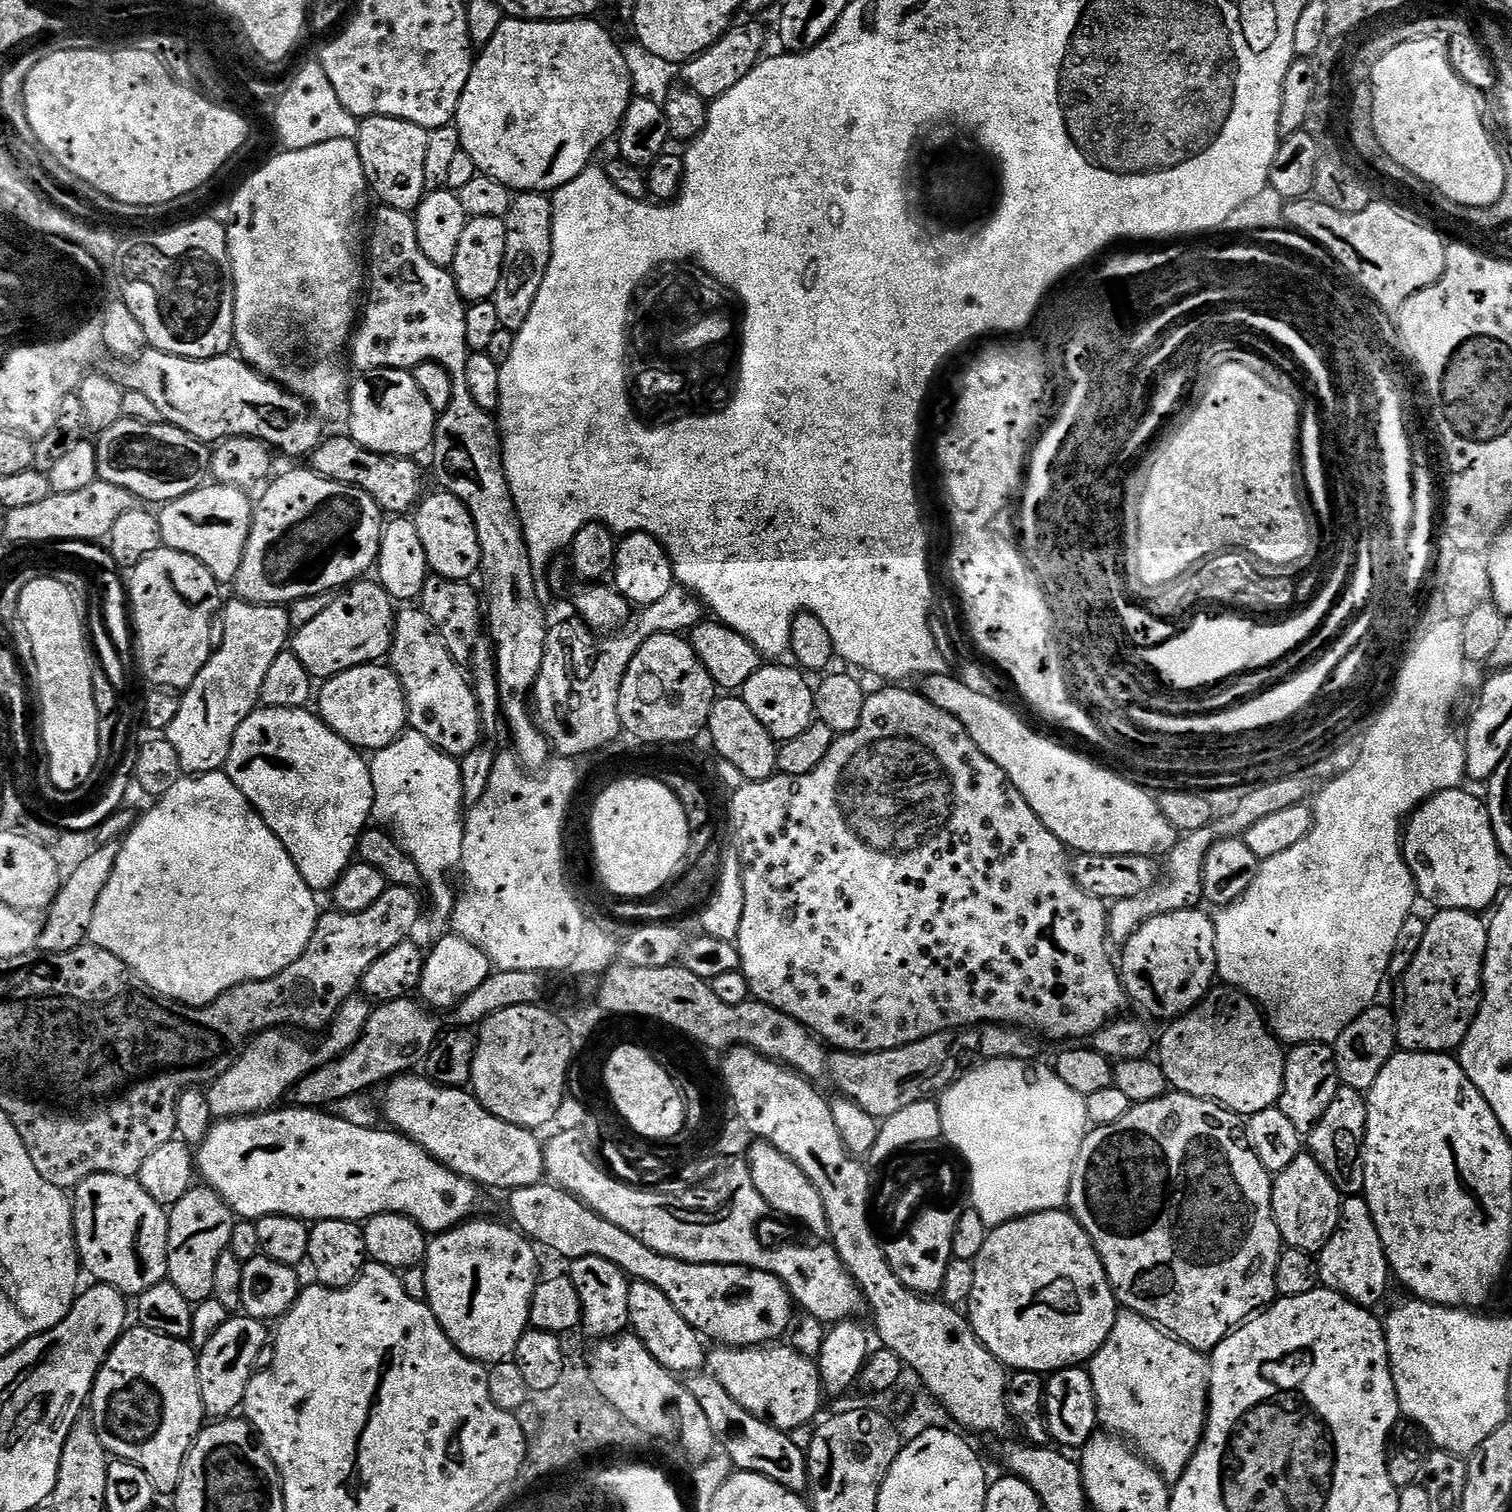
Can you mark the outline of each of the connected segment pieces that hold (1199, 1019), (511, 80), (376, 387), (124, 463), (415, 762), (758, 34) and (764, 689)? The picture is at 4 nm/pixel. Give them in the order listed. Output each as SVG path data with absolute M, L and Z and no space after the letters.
M1227 986L1213 987L1197 1008L1192 1008L1185 1016L1179 1016L1165 1028L1168 1029L1158 1036L1158 1063L1175 1091L1212 1100L1241 1118L1251 1118L1262 1110L1279 1105L1284 1089L1286 1052L1281 1041L1276 1039L1260 1005L1245 992Z
M506 18L502 22L502 26L498 26L498 30L494 34L494 38L490 38L490 42L483 45L479 49L478 55L475 57L472 73L470 78L466 82L466 90L462 90L462 98L458 102L458 110L456 111L456 119L454 121L458 134L460 135L460 147L466 154L470 154L470 158L474 158L474 166L476 167L477 173L481 176L489 176L494 178L498 182L502 182L506 187L515 190L517 193L522 192L543 192L545 194L551 193L557 188L566 186L566 182L570 182L574 178L578 178L578 174L582 174L586 169L593 163L592 155L607 142L608 139L615 137L620 130L620 123L624 120L624 115L629 106L632 105L634 99L633 86L631 82L631 76L627 72L626 62L624 61L623 54L621 52L621 45L616 45L612 41L612 36L603 28L600 24L595 24L595 19L592 18L581 18L578 20L526 20L523 18Z
M379 368L359 373L350 384L351 408L352 417L348 420L347 431L353 440L366 446L366 450L374 450L387 456L416 458L419 457L419 452L427 453L432 447L432 439L436 437L438 413L434 406L430 406L430 402L426 402L426 394L418 390L418 382L414 382L411 371L402 368Z
M122 419L114 426L110 426L110 430L99 433L95 445L98 454L99 479L110 482L114 486L122 486L122 490L126 490L137 501L147 502L149 505L156 504L152 506L163 506L169 500L182 498L186 494L204 487L210 480L212 452L209 445L186 434L186 430L175 428L173 424L165 422L147 424Z
M406 730L397 740L390 742L390 746L386 746L371 757L370 767L376 795L372 815L381 825L387 826L399 837L404 849L411 856L417 858L425 856L428 860L448 860L451 856L459 857L464 841L466 815L460 760L438 750L422 734Z
M748 19L752 20L746 21L745 24L733 23L731 28L720 35L718 42L714 42L706 50L702 50L702 54L698 54L693 60L684 61L679 69L679 79L682 81L683 87L700 95L703 100L711 102L722 94L726 94L726 90L730 90L736 83L742 82L742 78L746 78L746 74L750 74L750 70L754 70L754 66L760 63L765 55L764 43L768 40L768 32L756 21L759 19Z
M780 662L769 664L772 664L769 668L768 665L761 666L758 674L754 674L754 678L744 684L744 701L746 706L750 706L754 718L758 718L758 722L762 722L766 730L770 730L776 741L798 738L798 734L802 734L802 730L809 728L816 720L816 694L813 685L808 685L808 676L799 667L783 668Z

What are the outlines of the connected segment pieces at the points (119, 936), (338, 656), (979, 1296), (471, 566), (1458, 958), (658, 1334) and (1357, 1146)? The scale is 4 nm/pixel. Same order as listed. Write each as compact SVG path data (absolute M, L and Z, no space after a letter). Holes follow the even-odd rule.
M227 771L208 772L204 776L185 775L178 786L173 786L153 804L156 805L145 816L141 815L132 825L132 831L123 837L118 862L114 862L114 874L110 874L110 882L106 882L106 890L102 890L98 898L98 906L94 906L94 922L90 922L88 940L97 948L110 950L110 954L122 958L122 962L126 962L126 966L130 966L130 970L134 970L134 974L138 974L138 978L142 978L142 982L146 982L146 986L150 986L158 994L180 1004L189 1004L192 1008L213 1004L222 993L239 984L274 978L274 974L286 970L290 962L298 962L306 946L310 946L310 940L314 938L322 915L322 908L316 905L317 893L306 884L286 846L282 846L274 830L266 826L266 822L244 797L242 790L234 786Z
M361 579L333 595L318 618L295 629L290 640L290 651L317 681L323 682L363 664L383 661L391 653L397 609L388 591L379 582L369 580Z
M1071 1211L1035 1212L1033 1216L1022 1216L1009 1220L1007 1224L991 1229L986 1238L986 1246L982 1246L982 1250L976 1255L974 1265L974 1288L972 1296L966 1303L966 1315L972 1321L976 1337L986 1345L990 1354L994 1354L994 1358L998 1358L1005 1368L1016 1372L1032 1371L1041 1374L1051 1374L1059 1368L1075 1368L1091 1361L1096 1351L1106 1342L1106 1338L1110 1338L1110 1330L1114 1330L1114 1322L1118 1315L1116 1294L1112 1290L1111 1282L1108 1281L1108 1275L1098 1250L1093 1246L1092 1239Z
M443 490L425 495L414 512L418 535L426 550L428 567L433 573L451 580L471 581L480 571L480 547L470 510L454 494Z
M1449 908L1437 911L1436 917L1429 919L1426 926L1426 934L1422 941L1422 946L1414 956L1414 960L1410 962L1409 970L1402 979L1404 985L1404 1001L1398 1007L1398 1019L1396 1022L1396 1042L1403 1051L1406 1052L1443 1052L1452 1054L1460 1047L1460 1043L1466 1038L1466 1034L1470 1030L1470 1026L1474 1022L1474 1018L1480 1009L1480 998L1484 991L1484 955L1486 954L1486 946L1488 945L1488 925L1475 912L1467 912L1466 910L1450 910Z
M632 1280L628 1286L628 1322L631 1331L654 1354L654 1358L670 1373L696 1374L705 1367L706 1347L705 1341L699 1332L674 1310L670 1298L658 1290L658 1286L652 1286L646 1280ZM704 1343L704 1344L703 1344Z
M1340 1087L1334 1094L1334 1102L1330 1102L1330 1110L1322 1116L1322 1122L1314 1126L1307 1137L1310 1155L1326 1170L1326 1174L1334 1182L1334 1186L1345 1197L1359 1196L1364 1191L1366 1170L1364 1169L1364 1139L1366 1138L1366 1118L1368 1102L1365 1093L1353 1088Z

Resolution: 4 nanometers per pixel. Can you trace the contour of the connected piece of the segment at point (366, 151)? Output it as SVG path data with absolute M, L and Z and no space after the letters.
M371 116L360 121L355 141L362 158L362 170L368 179L371 195L375 199L377 196L383 207L412 214L424 200L428 134L429 129L398 118Z

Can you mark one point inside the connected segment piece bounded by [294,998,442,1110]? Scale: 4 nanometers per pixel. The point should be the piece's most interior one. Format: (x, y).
(399, 1036)

